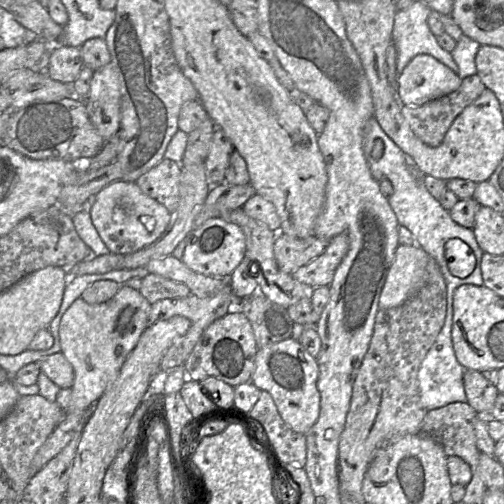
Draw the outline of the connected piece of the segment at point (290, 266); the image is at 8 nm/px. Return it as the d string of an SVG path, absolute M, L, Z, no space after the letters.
M279 232L273 250L279 268L286 273L293 273L322 254L328 244L329 241L315 234L298 238Z

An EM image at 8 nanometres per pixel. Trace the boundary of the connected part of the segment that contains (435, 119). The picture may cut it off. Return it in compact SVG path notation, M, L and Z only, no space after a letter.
M477 74L462 79L458 89L431 100L422 106L402 105L402 115L415 135L431 147L439 146L455 118L473 101L486 86Z

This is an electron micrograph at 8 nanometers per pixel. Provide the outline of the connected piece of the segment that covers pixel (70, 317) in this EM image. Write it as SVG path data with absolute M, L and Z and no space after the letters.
M121 285L115 296L104 303L88 304L79 297L70 305L62 316L59 325L61 352L71 364L74 371L71 400L69 406L63 409L65 414L84 413L87 408L97 403L107 387L116 380L128 355L135 348L141 334L148 327L150 308L151 304L139 290L125 285Z

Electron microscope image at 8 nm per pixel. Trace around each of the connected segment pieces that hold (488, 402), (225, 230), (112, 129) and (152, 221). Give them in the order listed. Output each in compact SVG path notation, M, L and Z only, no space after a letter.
M465 370L463 382L467 403L480 416L488 416L499 395L496 386L475 370Z
M216 217L190 232L181 261L194 272L228 279L243 260L245 252L246 239L242 229L235 223Z
M112 63L94 71L86 99L89 118L108 141L120 129L120 83Z
M114 181L102 188L87 205L93 225L111 253L126 255L157 241L171 218L166 207L144 194L134 182Z

